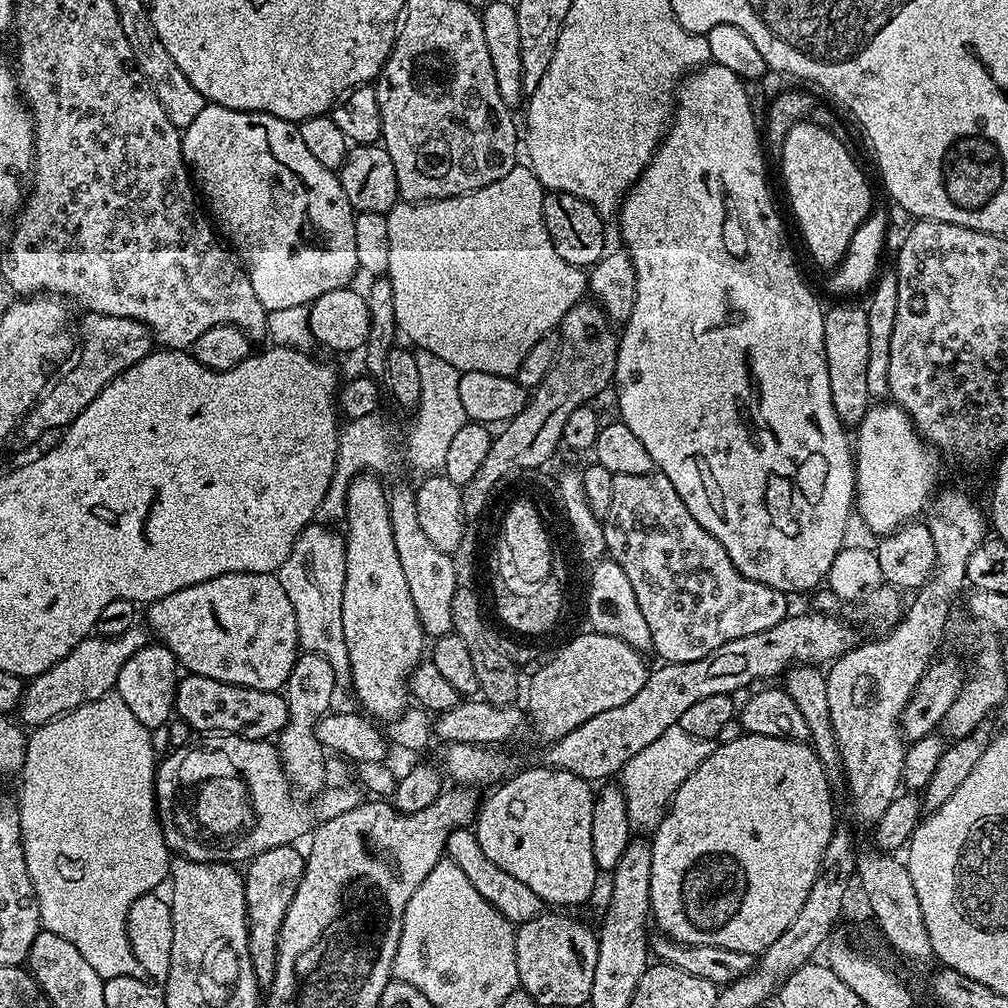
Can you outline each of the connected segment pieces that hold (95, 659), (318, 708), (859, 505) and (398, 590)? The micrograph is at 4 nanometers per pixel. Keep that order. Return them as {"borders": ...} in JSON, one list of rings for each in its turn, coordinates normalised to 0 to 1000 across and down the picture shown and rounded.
{"borders":[[[[136,621],[125,625],[125,629],[117,633],[104,635],[102,631],[92,630],[73,641],[73,645],[69,645],[69,649],[62,653],[62,657],[50,661],[50,665],[27,676],[18,703],[19,717],[24,720],[48,718],[51,714],[72,706],[77,700],[108,689],[115,682],[118,665],[125,655],[135,646],[141,645],[148,635],[148,628],[142,622]]],[[[299,646],[292,657],[292,665],[288,665],[288,673],[284,680],[286,719],[276,727],[276,745],[278,754],[282,757],[282,767],[286,769],[286,777],[291,783],[299,787],[313,788],[322,781],[321,750],[323,751],[323,743],[313,731],[313,720],[318,710],[324,710],[330,701],[329,689],[333,686],[335,686],[335,680],[327,657],[323,657],[323,653],[311,647]]],[[[888,399],[866,400],[848,429],[847,504],[851,512],[857,515],[858,522],[869,528],[870,533],[880,532],[894,520],[908,517],[912,513],[909,511],[913,507],[914,511],[926,495],[931,476],[929,448],[910,431],[903,414]]],[[[358,470],[352,472],[343,494],[343,535],[341,537],[341,549],[343,550],[343,577],[339,581],[339,629],[343,629],[343,645],[347,649],[347,665],[349,666],[348,686],[353,686],[353,690],[357,693],[356,701],[360,703],[366,711],[374,715],[388,716],[393,711],[401,707],[401,703],[407,698],[407,672],[413,660],[418,658],[420,649],[423,647],[423,632],[421,623],[415,617],[415,605],[411,605],[411,593],[407,593],[407,580],[403,577],[403,569],[399,569],[399,558],[395,558],[395,546],[391,546],[391,530],[387,526],[387,510],[385,509],[385,488],[373,476],[369,470]]]]}

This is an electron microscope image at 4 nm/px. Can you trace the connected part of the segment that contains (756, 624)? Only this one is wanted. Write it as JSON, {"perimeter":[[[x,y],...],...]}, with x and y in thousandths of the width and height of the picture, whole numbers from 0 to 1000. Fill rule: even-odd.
{"perimeter":[[[648,466],[641,470],[613,470],[609,472],[609,491],[605,497],[605,506],[597,513],[602,551],[625,573],[629,584],[629,593],[633,593],[633,602],[641,612],[641,621],[645,621],[647,643],[661,659],[673,657],[692,657],[700,649],[708,649],[712,641],[728,637],[728,633],[740,633],[740,629],[756,629],[764,621],[772,621],[784,609],[782,603],[783,588],[768,585],[756,577],[740,573],[724,558],[724,550],[701,528],[681,506],[681,498],[673,494],[669,478]]]}

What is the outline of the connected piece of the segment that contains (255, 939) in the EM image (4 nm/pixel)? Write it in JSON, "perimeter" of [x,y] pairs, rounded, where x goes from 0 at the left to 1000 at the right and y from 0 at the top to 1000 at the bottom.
{"perimeter":[[[285,837],[272,843],[264,843],[253,849],[245,858],[242,870],[242,886],[246,888],[246,934],[248,950],[254,963],[254,970],[259,977],[270,975],[274,965],[274,936],[284,911],[284,903],[296,883],[296,875],[302,870],[304,852],[297,840]]]}

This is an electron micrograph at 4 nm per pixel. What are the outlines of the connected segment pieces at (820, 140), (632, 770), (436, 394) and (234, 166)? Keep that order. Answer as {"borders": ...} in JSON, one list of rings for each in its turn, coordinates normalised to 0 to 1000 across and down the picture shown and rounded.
{"borders":[[[[797,121],[788,124],[776,145],[772,156],[774,167],[778,170],[778,187],[782,189],[782,198],[786,201],[786,210],[790,213],[790,222],[798,233],[798,242],[806,253],[806,258],[813,266],[826,268],[835,260],[840,244],[851,224],[855,223],[861,211],[867,205],[865,187],[857,176],[855,168],[849,164],[845,151],[825,131],[820,131],[813,123]]],[[[672,720],[661,724],[661,728],[653,728],[653,732],[649,732],[649,736],[641,740],[641,744],[629,748],[629,752],[621,756],[621,760],[613,768],[613,777],[619,783],[621,804],[628,822],[635,824],[636,821],[639,827],[643,827],[655,818],[673,780],[677,780],[677,776],[681,776],[681,772],[688,768],[692,760],[696,760],[707,741],[707,735],[688,732]]],[[[413,349],[415,371],[419,371],[419,391],[412,406],[409,426],[405,429],[405,456],[417,467],[417,470],[429,470],[439,461],[442,446],[450,436],[450,431],[465,420],[462,407],[458,407],[458,398],[454,391],[456,370],[446,359],[435,355],[435,351]]],[[[206,101],[203,102],[200,113],[196,113],[196,117],[188,121],[188,125],[181,128],[179,144],[183,161],[187,164],[189,174],[196,180],[197,193],[203,199],[206,197],[210,201],[211,211],[209,210],[209,213],[220,230],[220,225],[222,225],[223,232],[229,237],[227,243],[241,260],[252,290],[263,307],[270,310],[282,308],[282,306],[306,304],[319,292],[326,291],[327,288],[342,286],[349,280],[348,277],[355,270],[355,251],[351,249],[351,220],[353,219],[351,208],[343,196],[343,188],[339,188],[336,174],[330,168],[319,165],[319,161],[315,161],[309,155],[308,148],[300,142],[297,126],[291,120],[281,119],[263,111],[237,111],[219,103]]]]}

